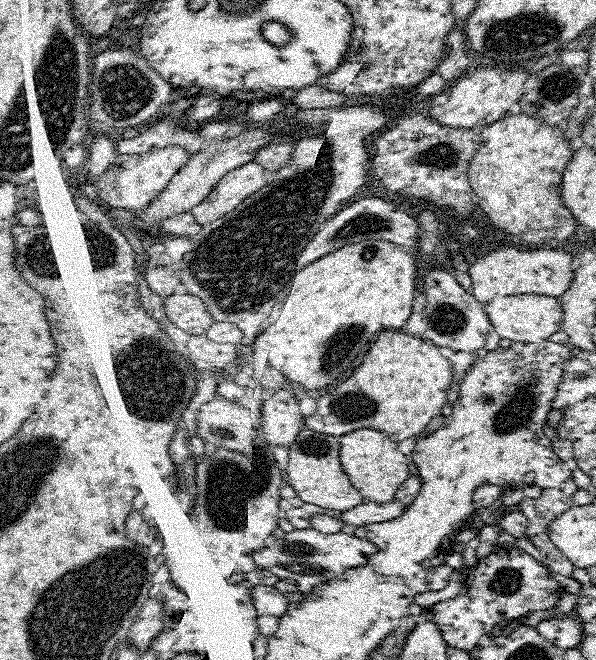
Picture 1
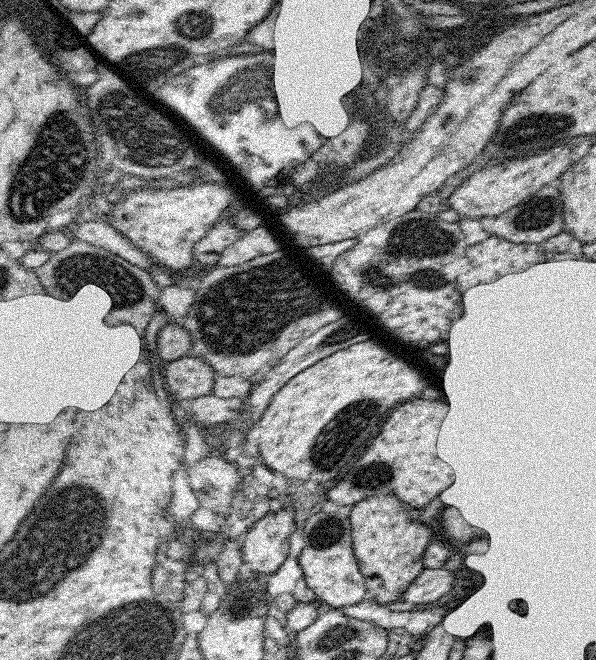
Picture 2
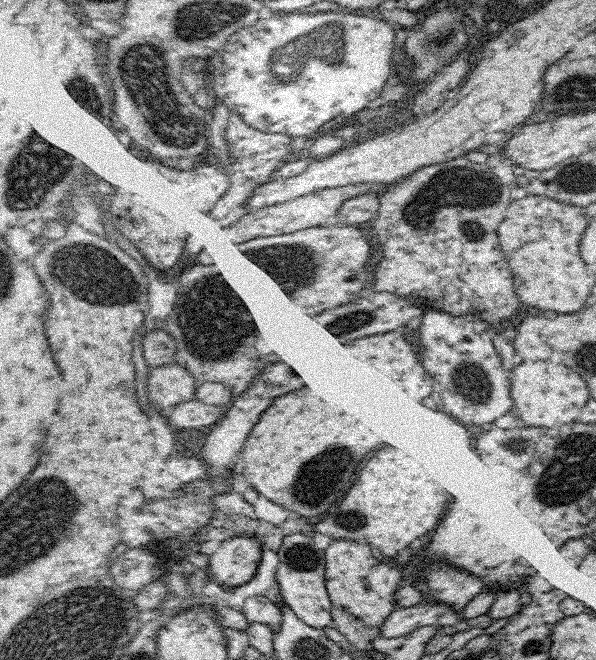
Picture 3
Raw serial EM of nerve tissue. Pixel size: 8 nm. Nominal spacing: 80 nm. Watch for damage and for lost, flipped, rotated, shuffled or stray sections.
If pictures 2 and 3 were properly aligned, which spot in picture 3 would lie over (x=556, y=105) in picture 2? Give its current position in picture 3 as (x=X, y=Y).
(x=591, y=75)

